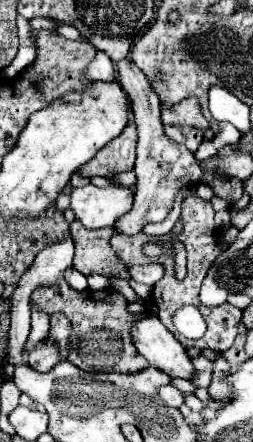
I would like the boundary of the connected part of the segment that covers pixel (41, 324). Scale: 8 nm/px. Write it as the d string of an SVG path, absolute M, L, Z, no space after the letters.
M32 311L32 329L30 329L30 337L26 341L26 345L23 351L23 359L28 362L28 351L30 347L34 347L38 341L42 341L46 335L48 335L48 329L50 329L50 323L48 323L48 315L42 313L42 311Z

